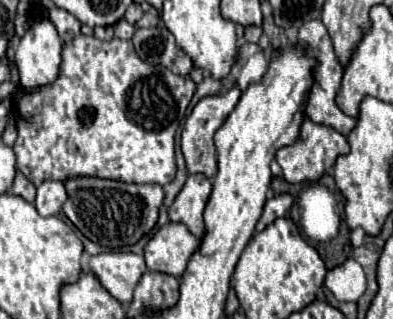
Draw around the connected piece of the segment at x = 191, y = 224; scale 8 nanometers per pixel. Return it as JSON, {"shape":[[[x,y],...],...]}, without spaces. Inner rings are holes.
{"shape":[[[188,176],[184,188],[170,206],[170,220],[184,224],[198,240],[204,236],[204,208],[212,194],[212,184],[206,176]]]}

